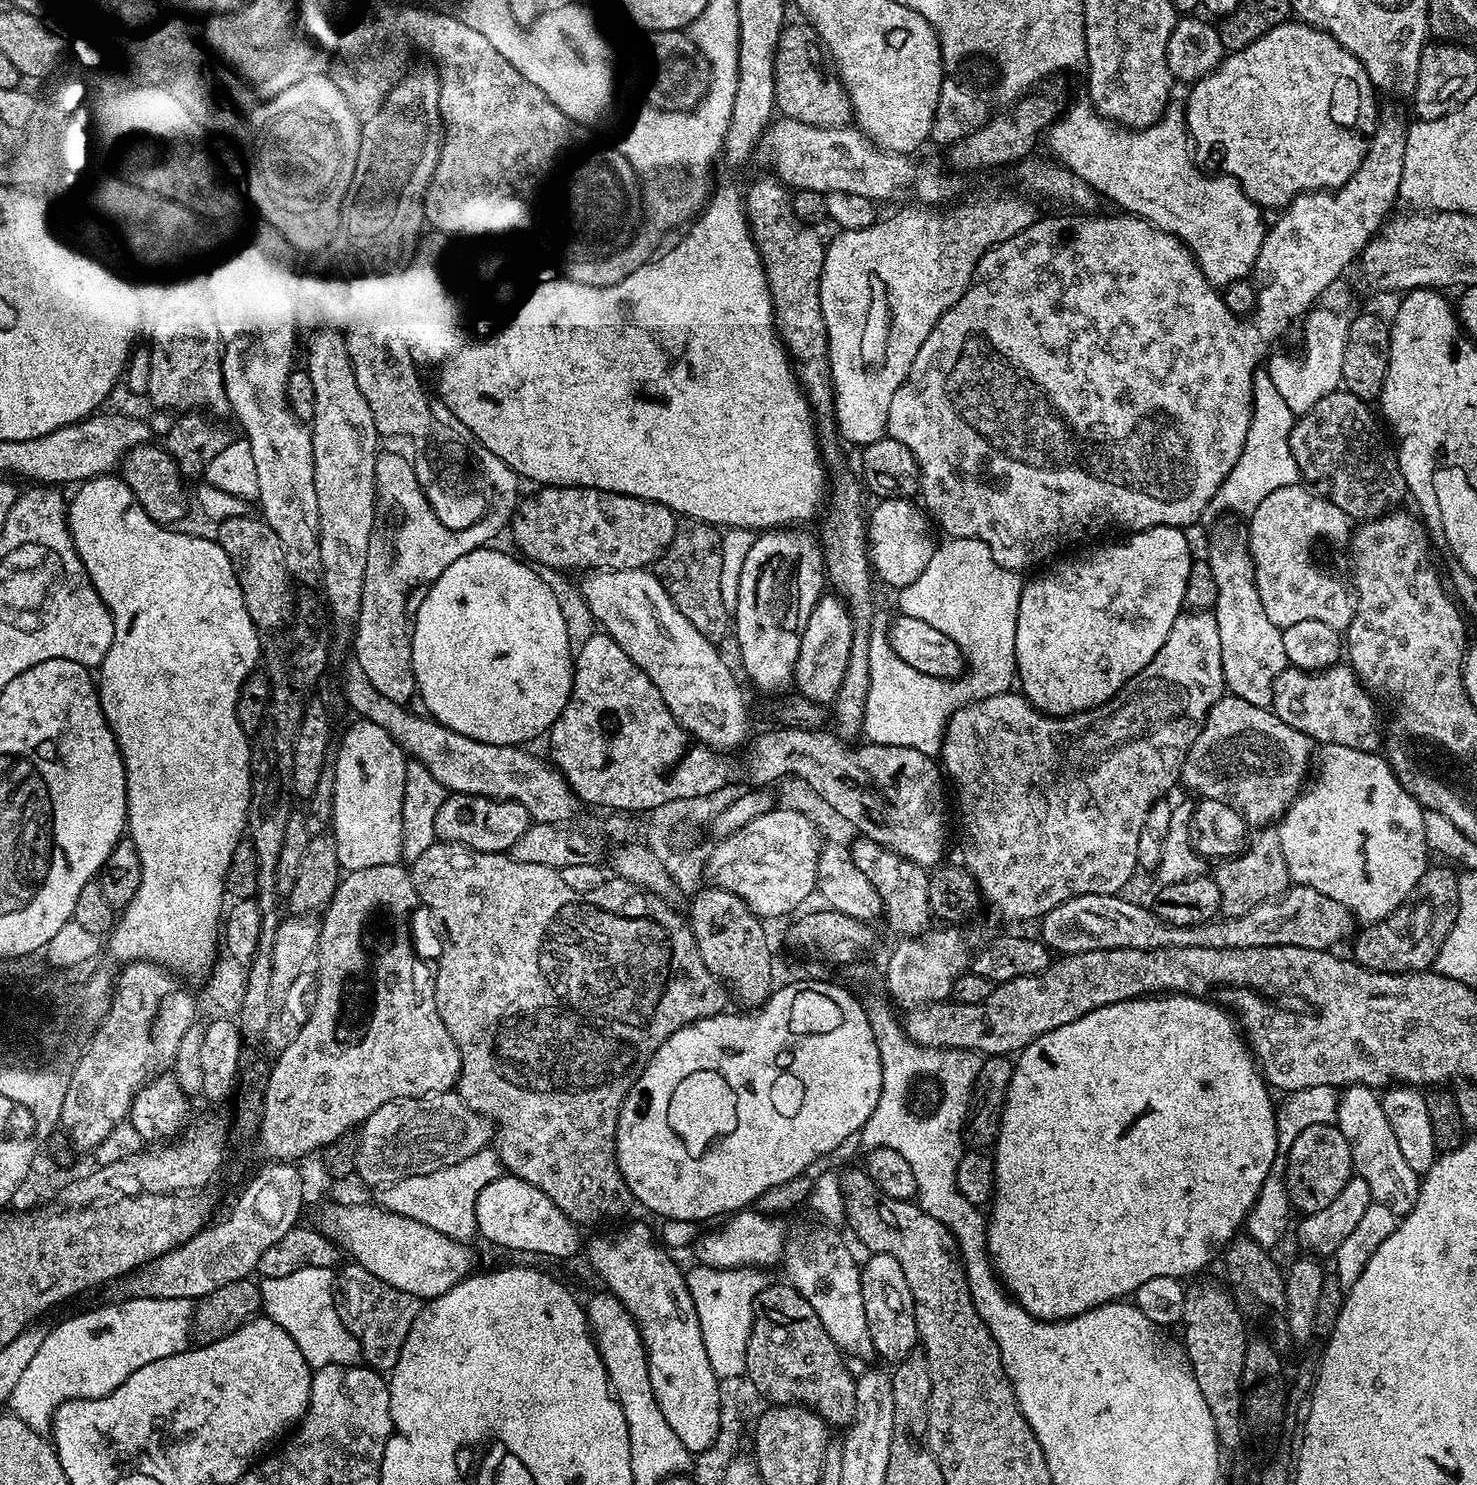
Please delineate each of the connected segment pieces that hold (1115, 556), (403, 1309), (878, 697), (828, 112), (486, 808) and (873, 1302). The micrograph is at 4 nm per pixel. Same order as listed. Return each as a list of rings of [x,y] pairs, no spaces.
[[[1158,526],[1147,528],[1144,532],[1133,532],[1127,537],[1129,540],[1125,544],[1104,544],[1098,552],[1092,552],[1089,556],[1076,556],[1073,560],[1057,559],[1055,561],[1057,564],[1049,572],[1034,577],[1029,584],[1027,581],[1020,590],[1020,609],[1016,623],[1016,671],[1018,684],[1024,687],[1021,688],[1023,695],[1045,711],[1054,714],[1075,714],[1107,704],[1124,687],[1126,681],[1138,675],[1152,661],[1154,654],[1162,650],[1174,622],[1185,607],[1187,579],[1190,578],[1194,554],[1184,535],[1181,529],[1170,526]]]
[[[346,1264],[339,1269],[340,1276],[338,1272],[334,1280],[340,1318],[350,1336],[357,1340],[358,1352],[368,1352],[364,1364],[372,1360],[369,1368],[381,1374],[391,1373],[406,1342],[406,1334],[410,1334],[410,1326],[421,1310],[421,1301],[406,1294],[406,1290],[395,1288],[390,1282],[382,1282],[382,1278],[370,1274],[370,1270],[360,1264]]]
[[[891,654],[873,655],[869,662],[868,697],[862,715],[864,732],[868,735],[865,737],[874,744],[939,753],[948,719],[965,699],[963,690],[954,687],[947,680],[927,676],[914,670],[914,666],[906,666],[906,662]]]
[[[789,23],[780,36],[776,50],[776,106],[781,117],[818,128],[841,127],[843,116],[851,117],[852,98],[841,77],[835,71],[824,68],[826,52],[820,43],[820,35],[807,23]]]
[[[462,790],[457,796],[445,795],[436,815],[436,834],[445,844],[464,844],[473,852],[507,853],[526,834],[530,815],[526,804],[494,796],[468,796]]]
[[[873,1252],[867,1258],[869,1260],[863,1261],[860,1270],[860,1285],[866,1306],[866,1326],[872,1339],[871,1351],[880,1360],[889,1360],[889,1365],[898,1366],[918,1342],[916,1311],[910,1286],[906,1286],[906,1278],[902,1274],[902,1266],[898,1266],[898,1258],[885,1252]]]

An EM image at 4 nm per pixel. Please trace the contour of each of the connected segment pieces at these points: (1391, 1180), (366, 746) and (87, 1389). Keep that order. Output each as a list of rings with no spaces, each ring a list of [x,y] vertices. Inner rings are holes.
[[[1354,1084],[1347,1089],[1342,1100],[1348,1103],[1348,1108],[1356,1112],[1352,1116],[1352,1166],[1355,1175],[1361,1176],[1370,1186],[1370,1194],[1373,1201],[1386,1206],[1397,1218],[1402,1218],[1415,1204],[1419,1194],[1421,1177],[1410,1166],[1406,1166],[1406,1158],[1402,1158],[1402,1152],[1398,1150],[1398,1144],[1394,1138],[1394,1132],[1390,1130],[1390,1124],[1384,1114],[1382,1100],[1375,1096],[1373,1089],[1364,1084]]]
[[[363,718],[348,728],[340,749],[335,749],[336,777],[332,780],[332,826],[338,850],[338,862],[345,873],[366,870],[370,866],[399,864],[404,856],[406,829],[404,826],[404,795],[406,794],[406,766],[409,757],[400,741],[388,729]]]
[[[137,1296],[121,1299],[121,1304],[108,1304],[105,1308],[96,1308],[93,1312],[84,1312],[81,1316],[72,1316],[64,1320],[53,1332],[44,1337],[42,1346],[30,1358],[26,1370],[22,1370],[22,1378],[18,1378],[18,1386],[14,1386],[10,1397],[11,1415],[20,1420],[35,1421],[39,1412],[53,1409],[56,1404],[66,1400],[96,1400],[100,1396],[108,1396],[134,1370],[142,1370],[142,1366],[150,1366],[150,1362],[158,1362],[162,1358],[170,1358],[179,1352],[186,1352],[190,1347],[192,1331],[192,1313],[194,1304],[191,1299],[181,1296],[176,1298],[160,1298],[158,1296]]]

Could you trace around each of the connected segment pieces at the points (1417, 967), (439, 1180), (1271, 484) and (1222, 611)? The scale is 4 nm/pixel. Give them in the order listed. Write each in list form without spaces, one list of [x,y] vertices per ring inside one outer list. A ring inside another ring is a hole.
[[[1429,866],[1412,891],[1412,899],[1404,907],[1364,930],[1365,933],[1356,942],[1355,963],[1373,972],[1429,971],[1458,918],[1458,910],[1459,875],[1448,868]]]
[[[491,1147],[481,1152],[470,1154],[462,1162],[454,1166],[446,1166],[434,1174],[411,1176],[402,1181],[404,1188],[413,1188],[420,1195],[420,1205],[414,1212],[414,1218],[425,1228],[440,1232],[448,1239],[457,1242],[468,1240],[477,1235],[476,1230],[476,1203],[478,1194],[490,1182],[494,1182],[502,1175],[499,1151]]]
[[[1260,366],[1253,371],[1251,410],[1252,417],[1248,422],[1242,450],[1212,499],[1210,508],[1213,513],[1228,511],[1250,514],[1258,506],[1258,502],[1262,502],[1262,498],[1267,498],[1269,494],[1274,494],[1274,490],[1301,483],[1302,477],[1288,441],[1292,433],[1294,413],[1290,406],[1286,406],[1282,394],[1278,394],[1278,386],[1274,386],[1267,367]]]
[[[1232,532],[1224,536],[1212,548],[1212,556],[1207,557],[1212,567],[1214,582],[1217,583],[1217,602],[1214,609],[1218,626],[1218,642],[1222,650],[1222,670],[1224,686],[1231,695],[1242,698],[1259,708],[1271,709],[1272,700],[1276,697],[1275,682],[1290,667],[1290,653],[1282,646],[1282,630],[1266,618],[1262,602],[1256,590],[1256,574],[1252,570],[1252,555],[1248,553],[1248,541],[1243,535]]]

